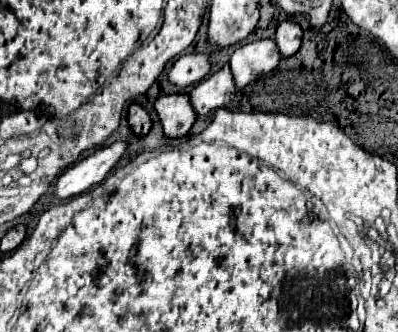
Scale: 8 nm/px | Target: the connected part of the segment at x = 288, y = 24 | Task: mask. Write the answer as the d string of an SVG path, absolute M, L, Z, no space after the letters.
M284 21L276 29L276 47L282 57L290 57L300 49L302 43L302 29L296 21Z

